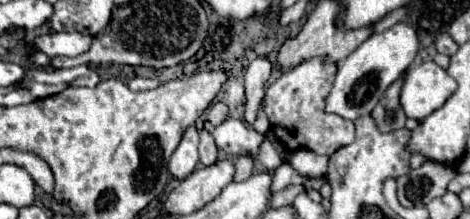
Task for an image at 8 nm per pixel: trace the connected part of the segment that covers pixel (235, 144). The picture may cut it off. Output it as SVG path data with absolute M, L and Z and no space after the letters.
M226 118L220 126L216 126L216 132L212 134L216 138L216 146L224 154L234 156L258 156L258 148L264 142L264 134L258 130L246 126L242 120Z

